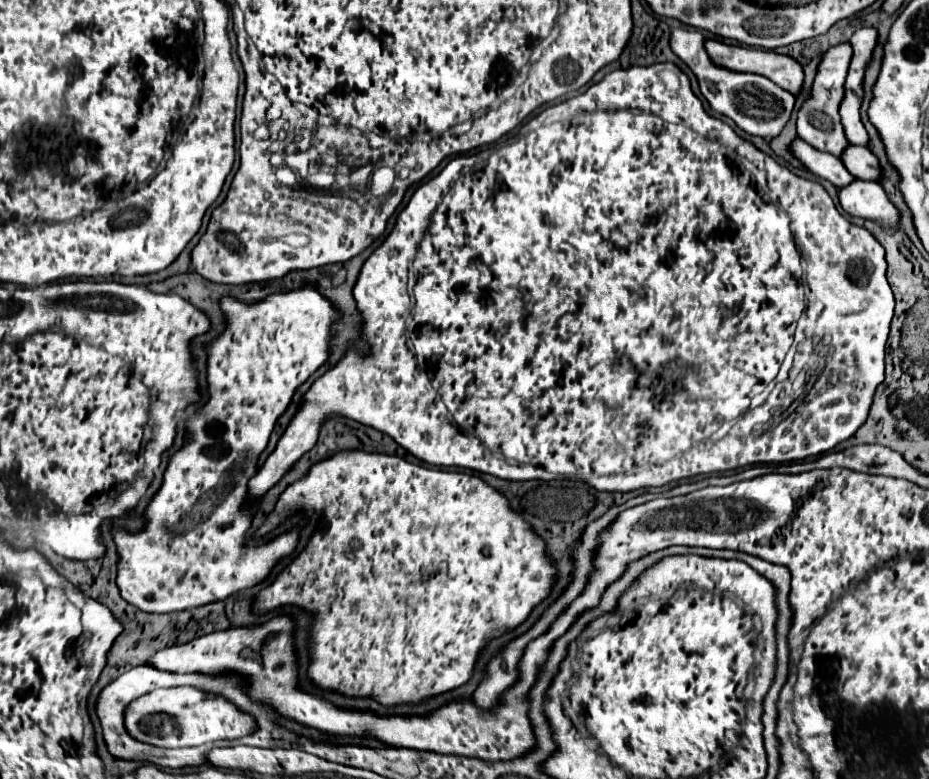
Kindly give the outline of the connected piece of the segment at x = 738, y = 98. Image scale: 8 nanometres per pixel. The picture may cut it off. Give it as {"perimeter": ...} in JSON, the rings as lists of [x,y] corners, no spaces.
{"perimeter":[[[678,27],[671,32],[671,50],[695,72],[699,78],[699,86],[703,96],[709,100],[711,108],[719,114],[729,116],[741,130],[753,136],[761,138],[775,138],[781,134],[785,124],[791,118],[793,106],[795,106],[795,96],[775,82],[771,82],[765,76],[759,74],[749,74],[749,72],[735,72],[723,66],[717,66],[707,50],[705,50],[705,38],[700,30],[695,28]]]}

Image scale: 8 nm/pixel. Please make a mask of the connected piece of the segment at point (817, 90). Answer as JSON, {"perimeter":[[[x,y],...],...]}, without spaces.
{"perimeter":[[[839,44],[835,48],[829,48],[829,52],[823,56],[815,82],[813,82],[813,90],[811,90],[811,98],[803,104],[803,108],[799,110],[797,116],[797,134],[799,138],[803,138],[805,142],[809,142],[813,148],[821,150],[821,152],[829,152],[840,157],[844,149],[849,144],[845,137],[843,124],[839,115],[839,105],[841,103],[841,86],[843,86],[843,96],[845,96],[845,78],[849,72],[849,62],[853,58],[853,48],[851,44]]]}

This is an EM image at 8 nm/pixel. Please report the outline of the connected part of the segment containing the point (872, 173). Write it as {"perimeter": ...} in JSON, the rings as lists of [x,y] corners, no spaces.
{"perimeter":[[[849,146],[849,150],[845,150],[845,154],[841,156],[845,168],[859,180],[875,180],[881,182],[883,178],[883,170],[879,166],[877,156],[865,148],[865,146]]]}

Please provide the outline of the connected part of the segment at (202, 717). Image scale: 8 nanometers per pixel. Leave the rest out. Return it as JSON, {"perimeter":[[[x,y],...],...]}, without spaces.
{"perimeter":[[[177,686],[165,690],[153,690],[137,702],[131,702],[125,710],[125,728],[133,738],[163,746],[163,748],[187,748],[203,746],[217,740],[239,740],[257,732],[257,722],[251,714],[241,712],[225,696],[203,692],[195,686]]]}

